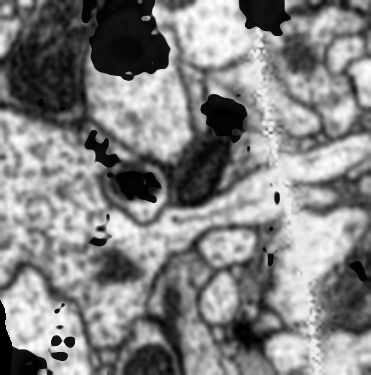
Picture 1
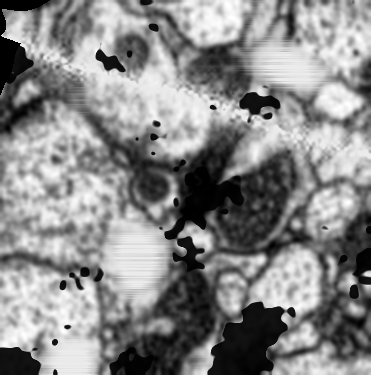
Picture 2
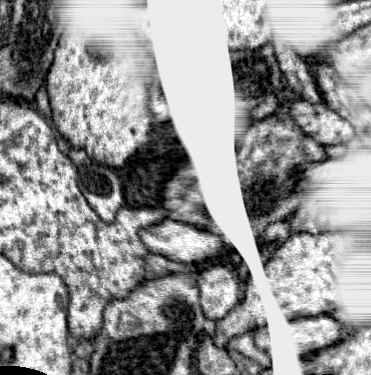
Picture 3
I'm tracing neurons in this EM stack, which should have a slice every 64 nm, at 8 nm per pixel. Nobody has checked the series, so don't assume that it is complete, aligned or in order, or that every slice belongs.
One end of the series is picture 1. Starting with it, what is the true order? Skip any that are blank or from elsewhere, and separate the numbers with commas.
1, 3, 2

